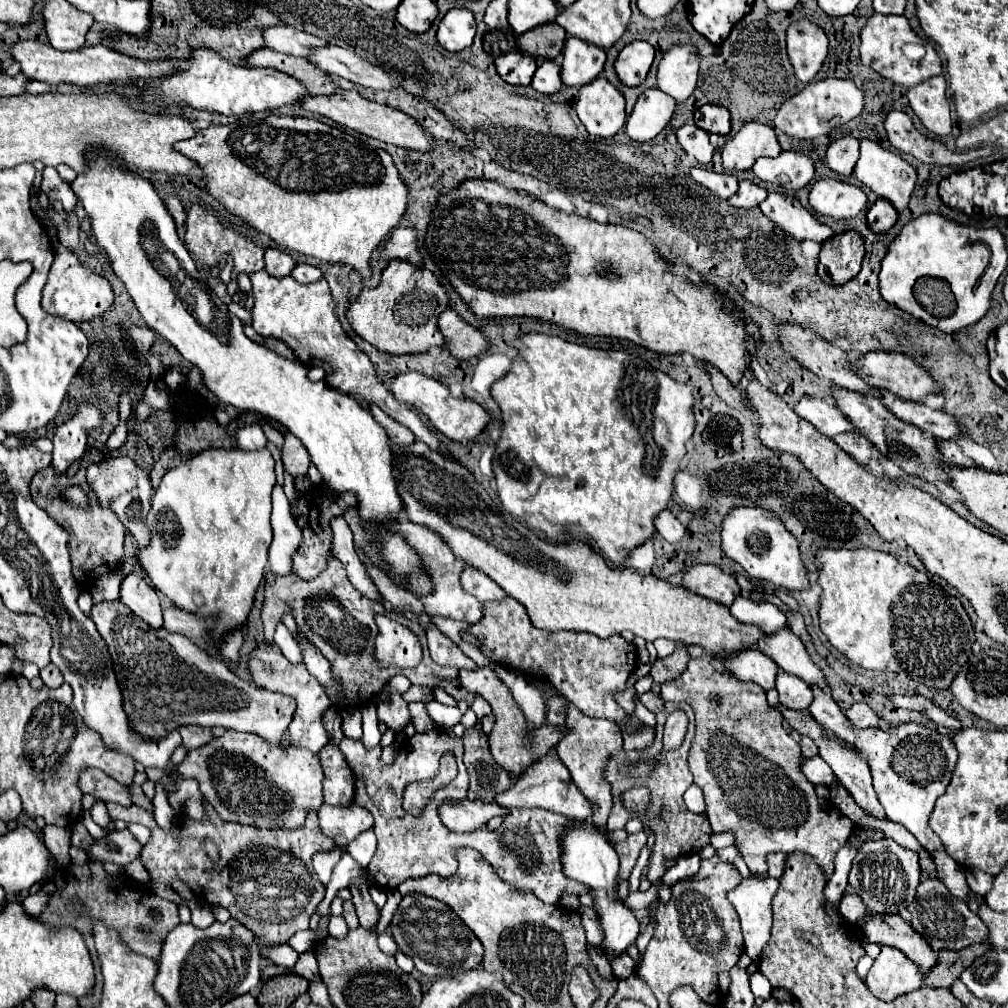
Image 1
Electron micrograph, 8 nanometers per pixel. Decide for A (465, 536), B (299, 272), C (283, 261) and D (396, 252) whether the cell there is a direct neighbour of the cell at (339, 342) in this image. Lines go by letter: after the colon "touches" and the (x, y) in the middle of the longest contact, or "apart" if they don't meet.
A: touches (430, 447)
B: touches (304, 283)
C: touches (275, 275)
D: apart

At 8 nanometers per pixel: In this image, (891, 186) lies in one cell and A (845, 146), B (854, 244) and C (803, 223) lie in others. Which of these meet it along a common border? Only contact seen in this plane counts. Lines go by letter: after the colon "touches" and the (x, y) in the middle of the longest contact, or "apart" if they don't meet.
A: touches (858, 157)
B: apart
C: apart

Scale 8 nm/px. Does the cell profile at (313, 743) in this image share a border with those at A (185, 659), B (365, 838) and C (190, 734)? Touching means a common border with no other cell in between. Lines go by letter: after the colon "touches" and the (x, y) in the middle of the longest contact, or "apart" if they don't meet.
A: touches (287, 695)
B: apart
C: apart

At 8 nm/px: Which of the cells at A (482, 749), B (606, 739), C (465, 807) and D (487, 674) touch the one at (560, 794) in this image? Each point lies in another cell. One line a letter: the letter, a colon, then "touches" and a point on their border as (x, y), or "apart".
A: touches (502, 792)
B: touches (575, 783)
C: touches (501, 805)
D: touches (532, 763)

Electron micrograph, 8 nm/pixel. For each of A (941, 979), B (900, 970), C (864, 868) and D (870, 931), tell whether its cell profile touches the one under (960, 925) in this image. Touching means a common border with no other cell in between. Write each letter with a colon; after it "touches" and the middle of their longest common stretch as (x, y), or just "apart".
A: touches (963, 948)
B: apart
C: touches (915, 892)
D: touches (923, 937)

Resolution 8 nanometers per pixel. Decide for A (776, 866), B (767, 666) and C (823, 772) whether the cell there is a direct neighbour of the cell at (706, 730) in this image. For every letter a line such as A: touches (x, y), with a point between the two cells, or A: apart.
A: touches (771, 852)
B: touches (740, 679)
C: touches (803, 773)

